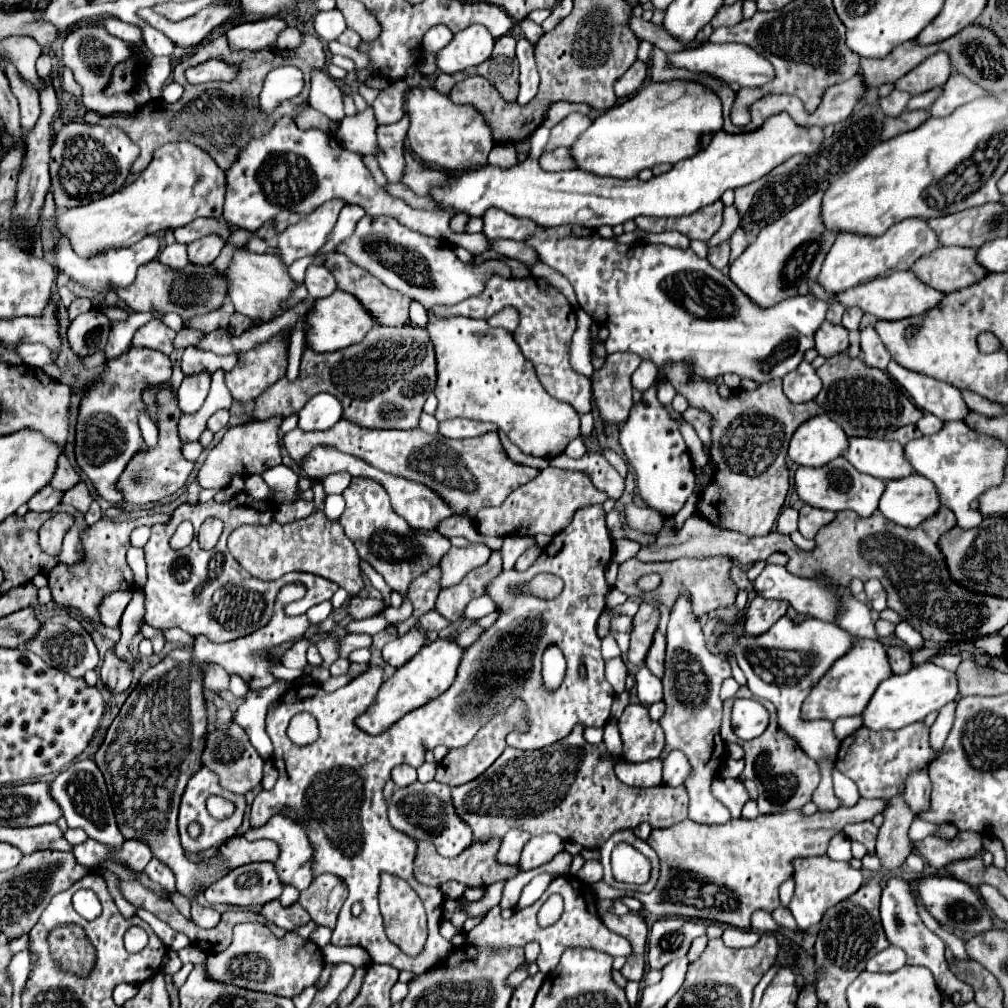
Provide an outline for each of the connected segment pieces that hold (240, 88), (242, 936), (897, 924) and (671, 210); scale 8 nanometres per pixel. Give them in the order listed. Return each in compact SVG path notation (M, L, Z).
M305 34L303 44L295 50L269 48L269 50L261 50L261 52L237 52L235 66L239 68L239 72L237 72L235 80L193 86L185 78L185 94L181 96L179 102L167 104L159 98L159 100L153 100L147 106L139 108L139 112L135 112L131 116L105 116L103 124L121 128L141 148L141 156L133 164L131 172L145 170L153 158L155 148L159 148L167 142L177 142L177 140L189 140L189 142L197 144L199 148L207 150L211 154L211 158L223 170L227 170L231 166L231 160L237 158L237 150L241 150L241 146L245 146L245 142L249 142L249 138L253 138L253 134L261 134L261 130L265 130L267 118L265 118L265 114L261 114L261 108L259 108L259 92L261 92L263 80L269 74L269 70L285 66L285 64L301 66L301 70L305 74L305 88L309 88L311 72L321 70L325 66L325 60L327 60L327 54L325 54L323 42L311 34Z
M261 922L237 924L231 946L205 958L205 972L209 980L285 998L293 998L301 994L307 986L315 984L321 970L323 954L315 942L305 940L295 932L287 932L283 938L277 938Z
M891 878L885 888L883 888L883 896L881 896L881 922L883 922L883 930L887 934L887 940L891 946L897 946L905 952L907 956L907 964L909 966L923 966L923 968L929 968L933 978L937 980L937 988L941 992L941 996L949 998L953 1002L953 994L959 992L961 994L961 1002L959 1006L967 1004L969 1000L973 1000L973 988L961 980L957 980L951 970L947 968L947 962L945 962L945 944L941 938L937 938L925 924L923 920L919 918L917 914L917 906L915 902L909 898L909 890L905 886L905 880L899 880L899 878Z
M777 114L753 134L727 134L719 130L705 150L697 152L693 158L677 162L667 174L643 182L639 178L601 178L581 170L541 170L538 159L544 152L550 132L543 124L533 132L529 158L523 164L511 168L483 164L475 170L451 174L443 186L433 186L429 196L441 210L449 208L453 212L481 218L489 208L499 208L515 218L529 218L541 226L577 224L599 228L603 224L625 224L637 216L679 218L717 202L729 188L735 190L763 178L795 154L815 152L823 142L823 128L801 128L789 114Z

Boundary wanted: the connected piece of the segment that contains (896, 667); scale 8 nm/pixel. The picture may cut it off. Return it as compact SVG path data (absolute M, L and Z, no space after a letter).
M901 646L887 648L887 656L889 656L889 664L891 664L893 674L903 674L903 672L907 672L913 666L909 650L905 650Z

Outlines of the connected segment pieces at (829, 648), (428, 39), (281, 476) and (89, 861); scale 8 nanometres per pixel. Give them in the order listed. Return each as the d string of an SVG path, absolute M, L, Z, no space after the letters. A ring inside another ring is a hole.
M783 616L771 630L759 636L749 636L745 632L735 632L735 630L721 634L717 638L717 650L737 660L755 696L775 704L779 726L797 742L801 742L801 748L805 750L805 754L809 754L813 760L821 760L823 756L829 756L835 760L835 754L841 742L833 736L833 722L803 720L801 704L809 696L811 688L821 680L821 676L835 664L835 660L843 658L853 648L853 640L855 638L849 632L841 630L839 626L833 626L831 622L807 618L795 624L789 616ZM783 652L793 652L801 658L783 658Z
M435 26L423 36L423 50L425 52L437 52L453 38L453 32L447 26Z
M283 464L265 470L261 474L261 478L273 490L279 492L279 496L274 500L276 505L281 505L283 502L295 502L300 499L312 500L314 498L314 493L311 488L301 493L298 492L298 475Z
M85 840L83 844L73 846L73 856L75 856L75 860L81 862L85 868L99 866L99 854L101 854L101 860L103 860L103 858L113 860L113 858L109 858L109 850L105 850L105 846L99 846L99 842Z

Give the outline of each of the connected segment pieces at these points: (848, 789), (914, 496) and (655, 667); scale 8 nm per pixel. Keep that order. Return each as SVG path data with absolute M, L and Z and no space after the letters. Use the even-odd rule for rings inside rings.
M833 770L833 784L835 784L835 796L841 800L841 806L855 806L857 800L861 798L857 786L849 778L841 776L841 772L837 770Z
M919 474L889 480L879 500L879 510L885 518L901 526L919 526L929 514L939 510L935 486Z
M655 632L651 648L645 656L645 666L661 678L663 676L663 660L665 660L665 636L661 632Z

